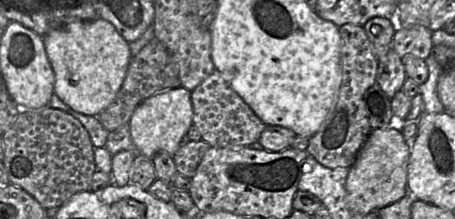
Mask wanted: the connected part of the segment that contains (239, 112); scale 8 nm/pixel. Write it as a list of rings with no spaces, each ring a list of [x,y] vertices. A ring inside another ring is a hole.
[[[217,70],[191,91],[191,101],[193,125],[200,131],[202,140],[213,147],[247,147],[258,142],[267,126]]]

